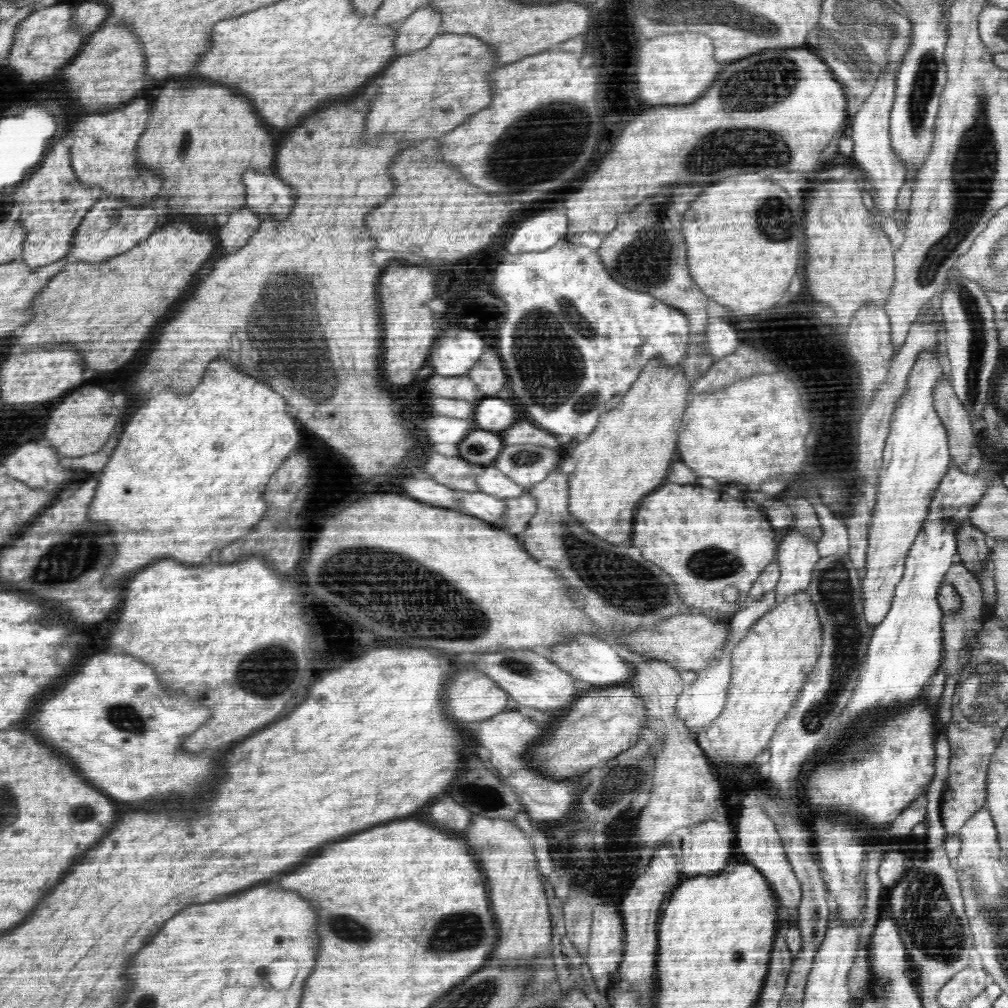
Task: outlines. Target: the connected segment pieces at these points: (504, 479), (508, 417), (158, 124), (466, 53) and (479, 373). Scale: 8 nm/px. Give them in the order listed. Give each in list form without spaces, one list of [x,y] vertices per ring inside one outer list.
[[[493,464],[484,467],[482,474],[476,476],[476,480],[478,480],[476,485],[480,491],[498,496],[498,498],[516,498],[516,496],[522,496],[524,492],[527,492],[527,487],[516,484]]]
[[[486,398],[476,406],[476,412],[472,418],[474,418],[476,428],[498,432],[524,419],[523,416],[522,418],[518,416],[522,414],[514,406],[514,402],[504,400],[504,398]]]
[[[166,82],[140,137],[136,159],[176,188],[172,215],[200,212],[206,220],[222,214],[222,196],[244,196],[242,174],[248,168],[266,172],[274,164],[274,146],[268,128],[254,112],[250,100],[236,96],[230,86],[214,82]]]
[[[439,33],[423,49],[397,57],[379,74],[384,76],[384,96],[380,96],[376,112],[372,112],[372,132],[388,132],[392,128],[392,132],[416,132],[416,136],[432,138],[454,130],[472,114],[490,106],[492,81],[488,74],[500,67],[495,63],[495,48],[486,40],[472,33]]]
[[[488,348],[488,352],[484,352],[484,360],[480,360],[476,368],[472,368],[470,378],[478,384],[478,390],[484,394],[496,394],[498,390],[502,390],[508,378],[504,374],[504,364],[498,356],[498,350]]]

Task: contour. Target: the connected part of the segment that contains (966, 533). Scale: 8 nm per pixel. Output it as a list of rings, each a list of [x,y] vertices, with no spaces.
[[[971,521],[960,524],[960,530],[956,532],[956,542],[958,543],[958,562],[977,575],[986,563],[989,553],[989,540],[985,532],[972,525]]]

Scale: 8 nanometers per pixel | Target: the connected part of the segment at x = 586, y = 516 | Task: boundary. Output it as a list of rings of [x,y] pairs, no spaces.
[[[654,357],[625,392],[620,404],[602,413],[596,430],[574,448],[574,472],[570,474],[568,482],[572,492],[572,512],[576,512],[576,518],[588,524],[588,528],[596,528],[600,536],[608,536],[608,540],[628,540],[636,504],[644,494],[652,492],[652,488],[658,488],[660,480],[668,476],[668,470],[674,464],[678,426],[686,409],[686,398],[690,398],[690,386],[692,382],[686,380],[682,366],[664,367]]]

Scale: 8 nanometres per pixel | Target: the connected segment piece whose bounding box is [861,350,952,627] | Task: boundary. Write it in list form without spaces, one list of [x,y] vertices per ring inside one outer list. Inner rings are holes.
[[[920,352],[911,376],[908,392],[896,406],[890,432],[883,448],[883,463],[878,478],[878,502],[869,521],[868,548],[865,552],[862,604],[866,622],[874,627],[890,611],[896,585],[904,572],[904,557],[928,516],[932,497],[951,464],[948,433],[934,408],[933,388],[946,374],[938,363],[940,353]]]

